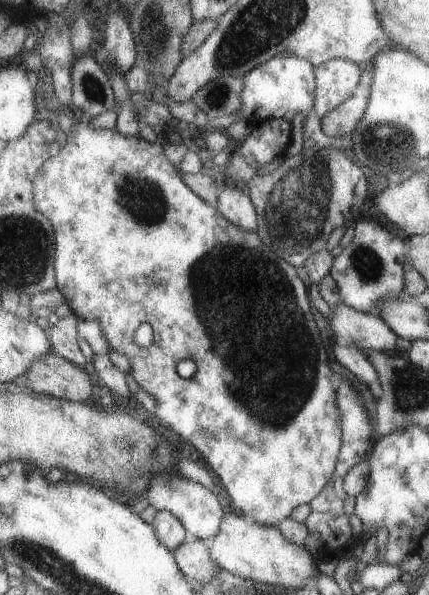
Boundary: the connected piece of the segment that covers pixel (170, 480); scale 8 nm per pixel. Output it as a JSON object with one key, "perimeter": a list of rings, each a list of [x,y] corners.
{"perimeter":[[[174,472],[160,474],[152,478],[146,500],[149,504],[159,510],[173,512],[186,527],[189,540],[212,540],[220,532],[220,524],[224,520],[224,508],[213,490],[209,490],[193,480]]]}

